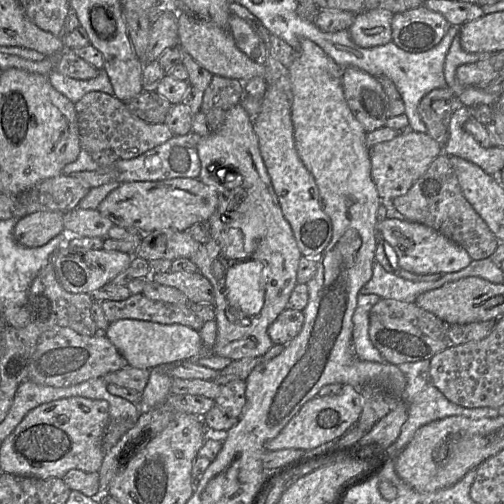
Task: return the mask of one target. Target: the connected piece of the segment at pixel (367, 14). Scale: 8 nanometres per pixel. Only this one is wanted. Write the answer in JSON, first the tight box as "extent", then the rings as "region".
{"extent":[349,9,394,48],"region":[[[374,9],[356,14],[349,27],[349,34],[362,48],[382,46],[392,41],[394,13],[386,9]]]}

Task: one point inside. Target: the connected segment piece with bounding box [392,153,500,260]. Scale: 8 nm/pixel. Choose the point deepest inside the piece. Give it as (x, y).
(436, 199)

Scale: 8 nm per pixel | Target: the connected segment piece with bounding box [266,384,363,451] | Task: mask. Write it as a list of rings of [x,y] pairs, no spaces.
[[[345,384],[337,395],[316,396],[305,403],[280,433],[266,443],[267,451],[281,449],[313,450],[342,436],[356,424],[362,413],[362,397],[359,387]]]

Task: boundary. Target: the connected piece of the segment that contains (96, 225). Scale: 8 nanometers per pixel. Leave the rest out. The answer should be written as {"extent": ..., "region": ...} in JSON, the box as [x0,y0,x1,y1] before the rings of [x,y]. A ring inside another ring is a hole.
{"extent":[63,209,113,241],"region":[[[75,209],[66,212],[63,218],[64,235],[67,241],[83,237],[107,238],[113,223],[102,216],[98,209]]]}

